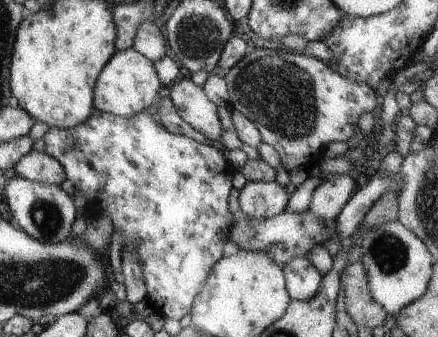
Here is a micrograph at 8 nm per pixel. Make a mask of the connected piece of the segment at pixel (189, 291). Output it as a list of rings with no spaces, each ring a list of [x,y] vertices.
[[[94,110],[76,127],[50,127],[43,139],[44,151],[58,159],[66,171],[66,179],[70,179],[75,189],[86,197],[87,208],[98,215],[106,215],[112,221],[113,229],[120,231],[122,244],[130,245],[136,253],[144,275],[146,299],[153,309],[165,313],[165,317],[182,319],[192,309],[206,277],[222,259],[222,249],[232,225],[228,197],[235,171],[226,163],[222,152],[210,143],[196,143],[189,137],[170,133],[147,111],[124,119]]]

